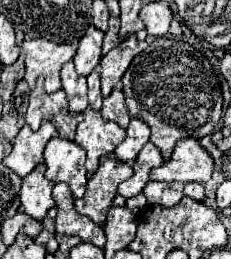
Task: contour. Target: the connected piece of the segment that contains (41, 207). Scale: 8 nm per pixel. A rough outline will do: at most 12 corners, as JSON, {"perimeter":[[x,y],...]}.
{"perimeter":[[46,165],[22,179],[22,211],[42,221],[54,207]]}

